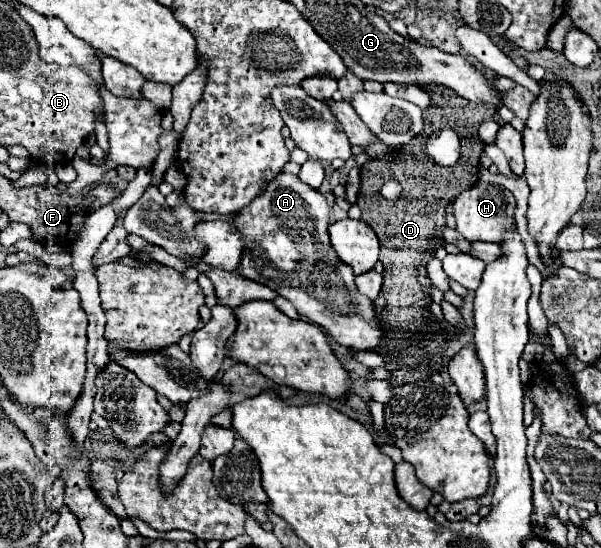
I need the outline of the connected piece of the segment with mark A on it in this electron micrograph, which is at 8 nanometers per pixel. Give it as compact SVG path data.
M279 174L279 178L275 178L275 182L271 182L271 186L267 186L267 190L255 198L251 206L247 206L247 210L241 210L235 216L235 226L245 242L245 252L237 272L287 298L297 308L301 318L323 328L337 344L355 352L377 352L383 346L383 324L373 310L373 302L359 294L353 280L353 270L343 266L331 250L331 242L327 240L329 212L331 208L321 192L309 188L293 174Z

